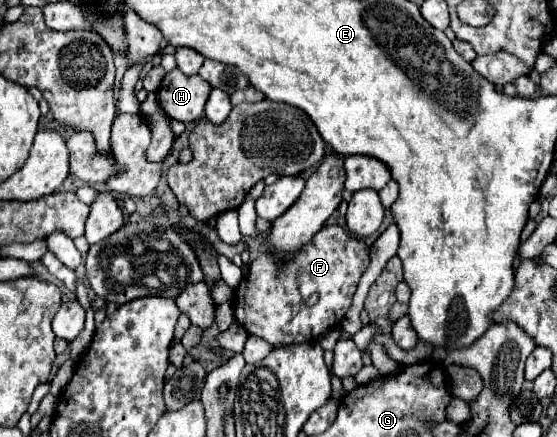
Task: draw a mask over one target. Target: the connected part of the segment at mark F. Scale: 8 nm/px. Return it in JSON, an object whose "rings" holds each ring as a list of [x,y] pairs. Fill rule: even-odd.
{"rings":[[[324,226],[320,234],[316,234],[316,238],[312,238],[312,242],[308,242],[308,246],[304,246],[304,250],[296,254],[296,258],[288,264],[288,270],[284,270],[284,274],[276,274],[274,270],[276,266],[272,266],[272,258],[268,258],[268,254],[258,256],[250,264],[248,274],[242,278],[242,282],[236,288],[234,318],[248,334],[266,340],[272,348],[318,340],[326,330],[338,326],[342,318],[346,316],[352,304],[352,296],[356,292],[358,280],[368,268],[368,264],[370,264],[368,246],[362,240],[352,238],[340,226]],[[306,298],[316,298],[316,302],[308,306]]]}

